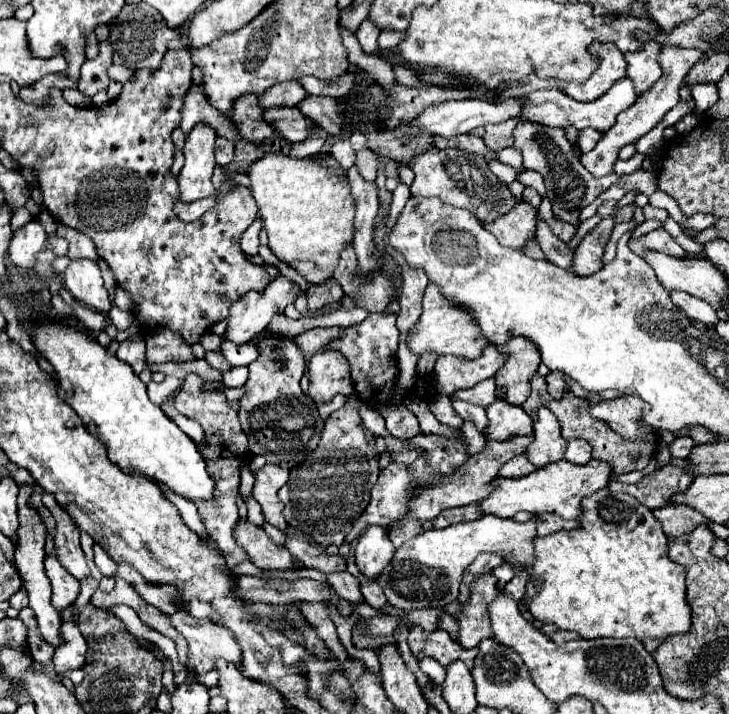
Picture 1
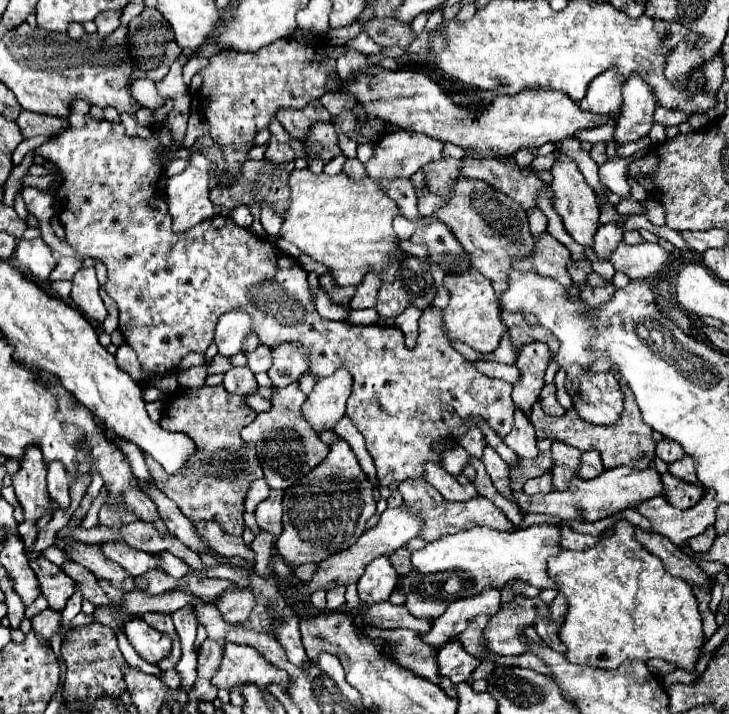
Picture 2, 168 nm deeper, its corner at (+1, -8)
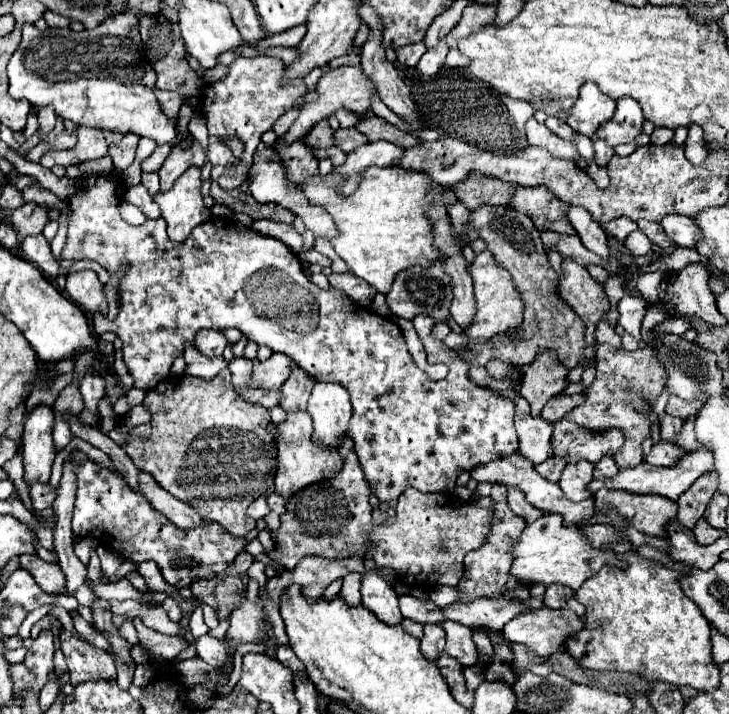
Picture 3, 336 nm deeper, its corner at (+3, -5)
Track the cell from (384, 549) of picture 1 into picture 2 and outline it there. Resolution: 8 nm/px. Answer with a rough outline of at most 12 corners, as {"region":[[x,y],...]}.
{"region":[[385,555],[373,559],[357,581],[367,605],[389,599],[397,573]]}

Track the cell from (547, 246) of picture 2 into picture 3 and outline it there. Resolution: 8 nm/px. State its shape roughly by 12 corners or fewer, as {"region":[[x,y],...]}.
{"region":[[563,258],[557,294],[587,326],[609,310],[601,284],[585,266]]}

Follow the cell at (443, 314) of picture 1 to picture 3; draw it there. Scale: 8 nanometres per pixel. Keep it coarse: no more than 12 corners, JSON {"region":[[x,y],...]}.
{"region":[[485,250],[467,264],[475,318],[469,338],[513,332],[523,302]]}

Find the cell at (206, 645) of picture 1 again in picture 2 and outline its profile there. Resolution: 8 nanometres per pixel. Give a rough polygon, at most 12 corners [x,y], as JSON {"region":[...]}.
{"region":[[225,645],[213,685],[285,689],[287,671],[273,667],[257,649]]}

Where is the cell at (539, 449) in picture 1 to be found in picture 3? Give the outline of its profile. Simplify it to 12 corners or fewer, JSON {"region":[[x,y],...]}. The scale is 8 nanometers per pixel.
{"region":[[579,460],[561,472],[559,486],[571,502],[581,502],[591,480],[591,462]]}

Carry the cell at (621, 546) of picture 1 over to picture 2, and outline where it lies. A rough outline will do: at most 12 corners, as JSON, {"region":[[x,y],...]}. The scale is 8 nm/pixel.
{"region":[[617,521],[563,549],[571,663],[659,657],[693,673],[705,637],[685,581]]}

